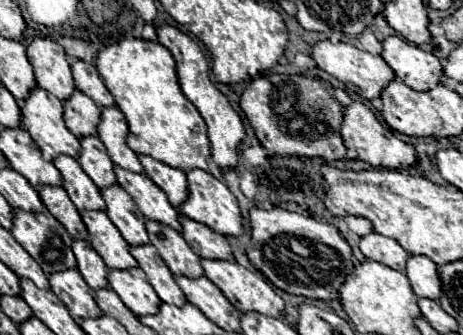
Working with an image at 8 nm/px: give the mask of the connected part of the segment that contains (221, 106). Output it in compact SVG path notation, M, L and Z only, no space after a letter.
M162 24L156 28L156 34L158 34L158 42L162 46L166 46L176 60L176 74L180 74L180 88L184 90L184 94L188 94L188 98L192 98L192 102L196 102L196 108L200 110L200 116L204 118L204 122L208 126L212 158L216 160L216 164L220 168L234 168L238 162L236 148L238 148L240 140L244 138L244 124L242 124L240 116L234 112L234 108L228 104L226 96L210 82L208 62L206 62L202 50L188 34L184 34L182 30L178 30L174 26Z

